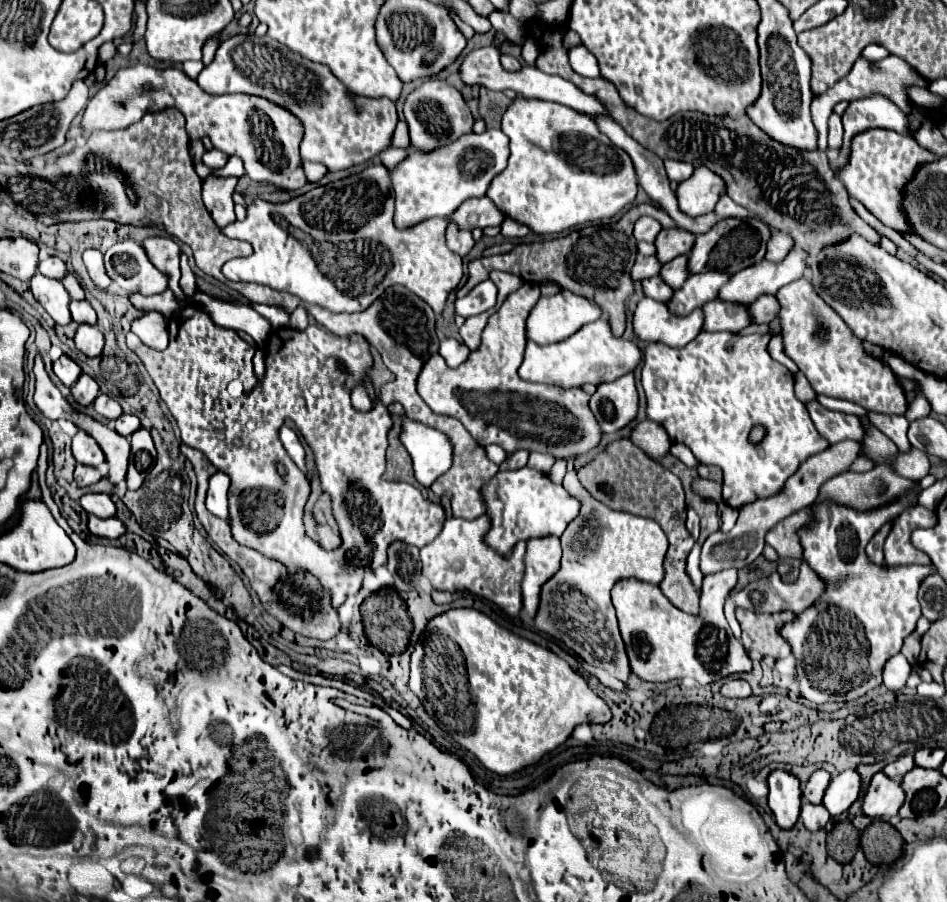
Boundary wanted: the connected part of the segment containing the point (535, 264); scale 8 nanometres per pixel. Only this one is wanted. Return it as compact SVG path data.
M640 204L628 210L618 222L592 224L592 226L574 230L564 238L518 244L514 250L506 254L472 260L468 264L468 280L462 288L456 290L456 296L457 298L464 297L478 282L486 280L492 270L506 270L506 272L518 274L520 278L532 278L534 282L554 280L564 290L572 290L588 300L596 300L600 308L610 314L612 332L620 336L626 330L626 304L624 302L628 296L634 294L634 280L630 278L630 270L638 258L638 248L636 248L636 238L632 230L634 230L634 222L646 214L657 219L665 228L677 227L662 208L656 208L654 204Z

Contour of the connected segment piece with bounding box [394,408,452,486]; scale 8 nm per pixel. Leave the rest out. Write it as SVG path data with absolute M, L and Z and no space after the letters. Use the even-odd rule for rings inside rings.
M404 408L394 410L402 418L400 440L412 458L414 476L422 486L430 486L438 476L442 476L452 466L450 442L436 428L410 420L404 414Z

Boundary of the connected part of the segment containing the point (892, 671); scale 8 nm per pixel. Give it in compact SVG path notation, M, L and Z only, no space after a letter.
M896 654L892 656L886 666L884 666L884 686L888 690L900 690L904 688L908 676L910 676L910 662L902 656L902 654Z

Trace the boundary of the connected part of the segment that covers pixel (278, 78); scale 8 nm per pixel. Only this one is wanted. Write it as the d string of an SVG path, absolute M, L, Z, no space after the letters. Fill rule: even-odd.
M236 34L224 40L212 64L204 66L196 82L210 94L250 92L290 108L304 124L302 158L324 164L328 172L346 170L376 158L382 150L390 148L398 124L398 110L390 100L370 100L366 96L352 98L344 84L324 64L302 60L268 36Z

